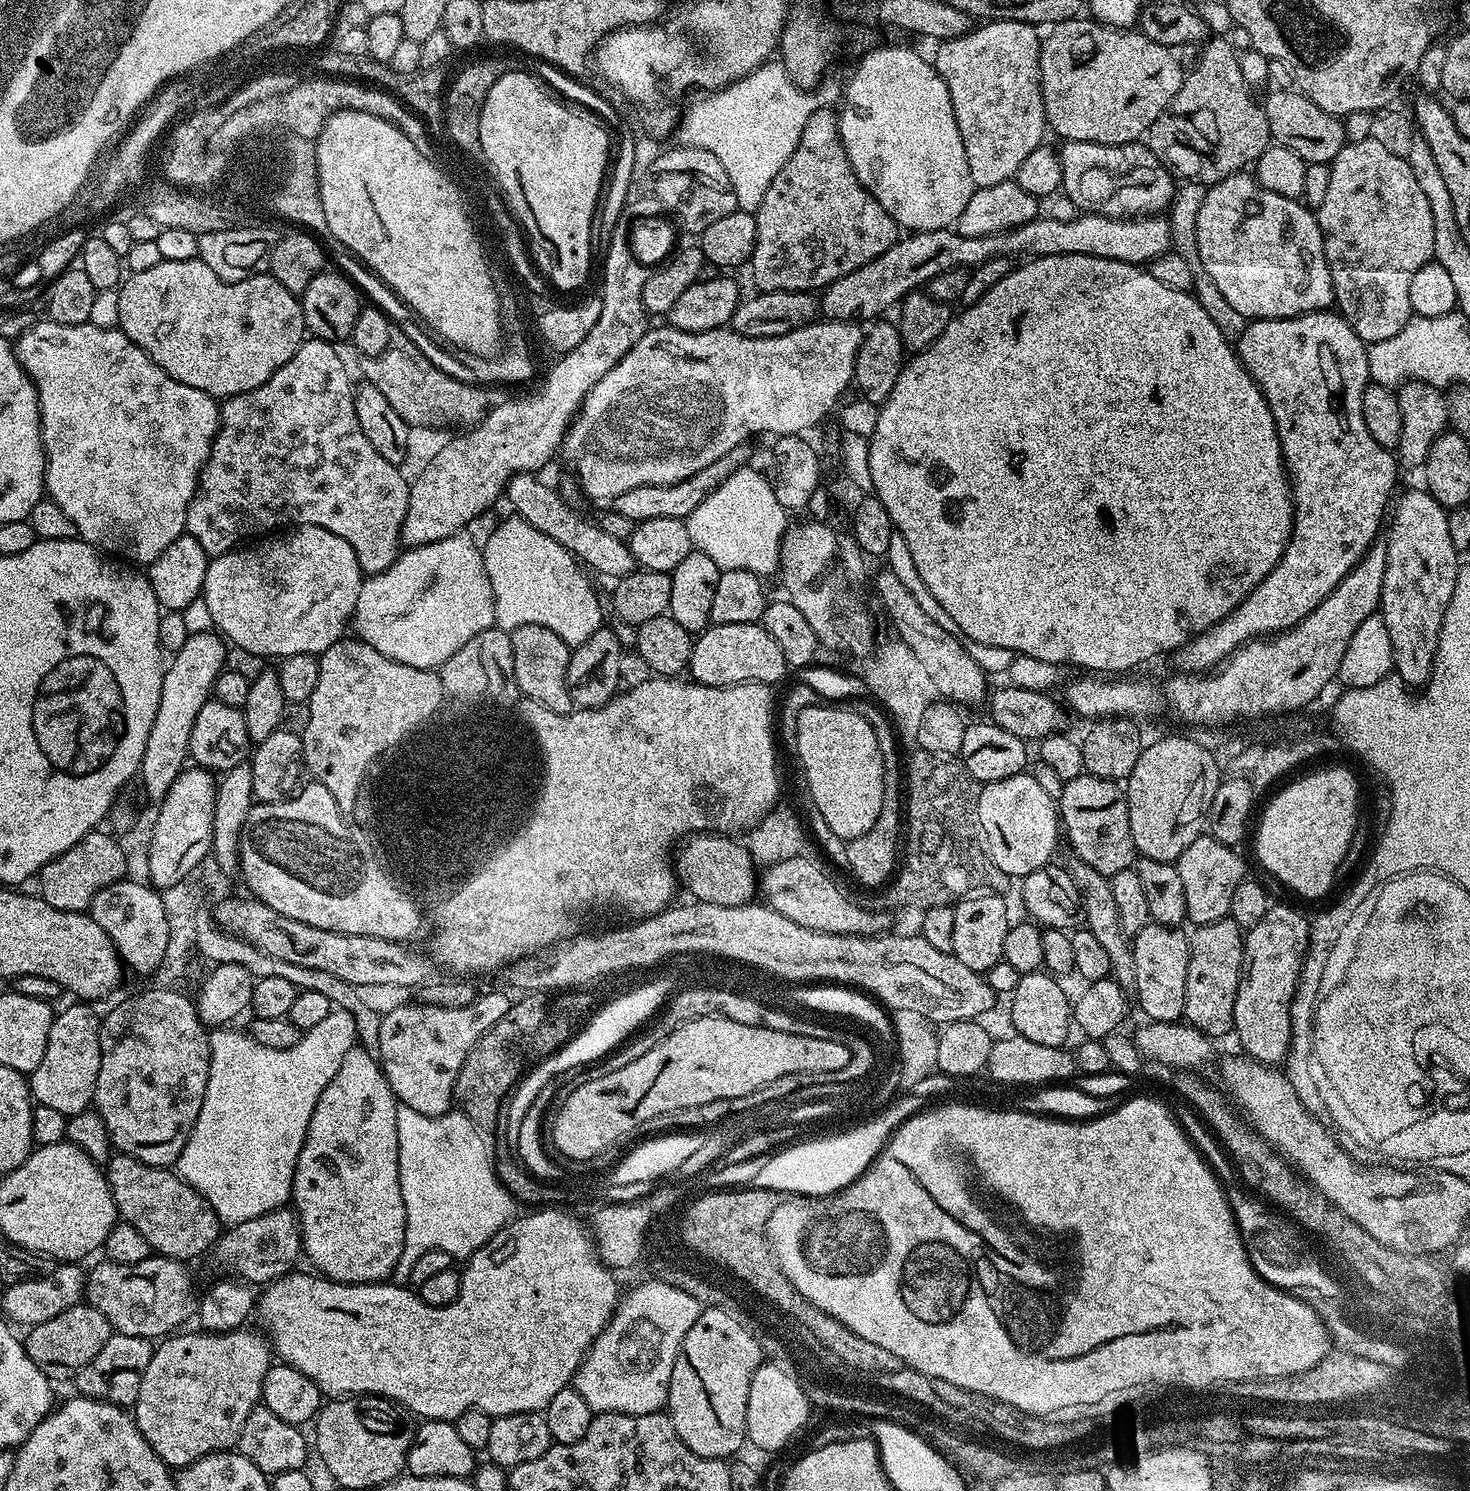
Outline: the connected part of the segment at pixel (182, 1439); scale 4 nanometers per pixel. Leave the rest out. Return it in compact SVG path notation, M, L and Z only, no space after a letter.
M247 1327L235 1332L188 1331L169 1335L155 1345L134 1405L138 1430L150 1442L154 1454L172 1470L185 1468L211 1452L227 1452L239 1441L250 1414L261 1403L262 1382L274 1363L269 1341L248 1332Z

